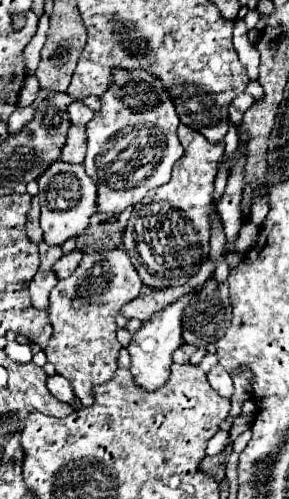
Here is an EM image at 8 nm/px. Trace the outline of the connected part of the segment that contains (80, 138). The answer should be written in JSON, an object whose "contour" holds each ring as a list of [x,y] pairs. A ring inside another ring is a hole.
{"contour":[[[71,126],[67,134],[67,146],[63,148],[61,160],[69,164],[81,164],[87,154],[87,134],[85,126]]]}

